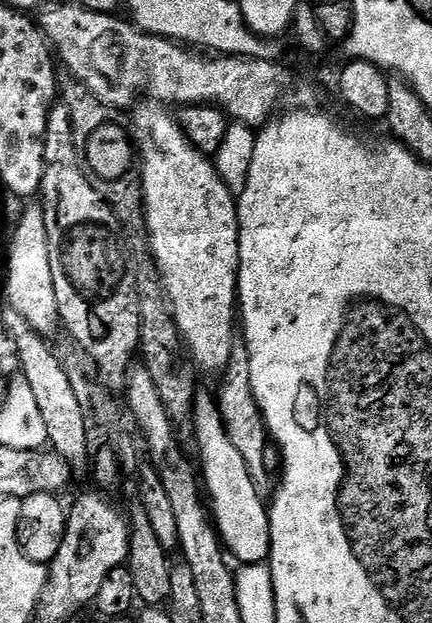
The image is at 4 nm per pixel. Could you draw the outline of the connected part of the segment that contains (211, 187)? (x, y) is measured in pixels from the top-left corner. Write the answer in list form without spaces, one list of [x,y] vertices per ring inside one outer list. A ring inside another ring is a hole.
[[[142,100],[133,107],[132,113],[132,137],[136,143],[137,153],[142,158],[142,170],[140,166],[140,181],[142,183],[142,206],[146,209],[146,234],[150,238],[150,252],[158,271],[162,277],[162,288],[166,295],[171,314],[174,315],[174,323],[180,332],[183,343],[188,347],[189,357],[193,365],[199,371],[218,370],[225,371],[230,363],[230,356],[236,345],[236,303],[238,300],[238,208],[235,195],[225,186],[221,176],[217,172],[215,163],[207,155],[196,150],[192,143],[186,139],[184,132],[178,127],[175,115],[170,114],[165,105],[153,100]]]

